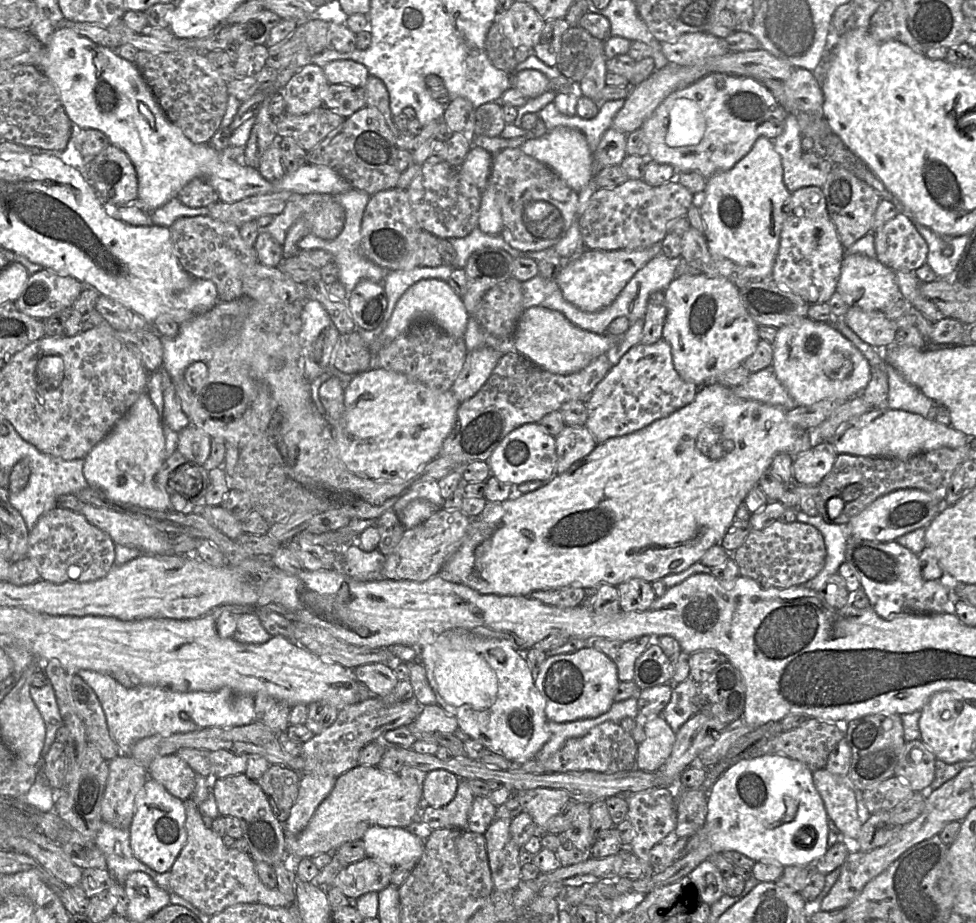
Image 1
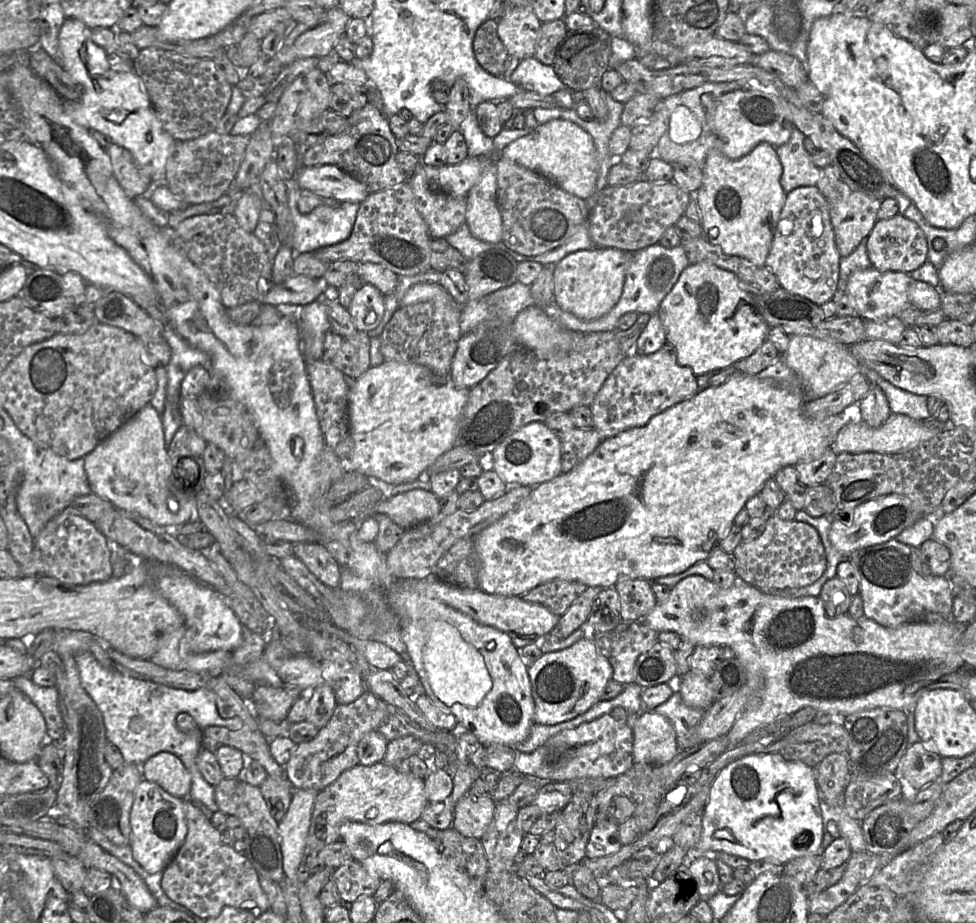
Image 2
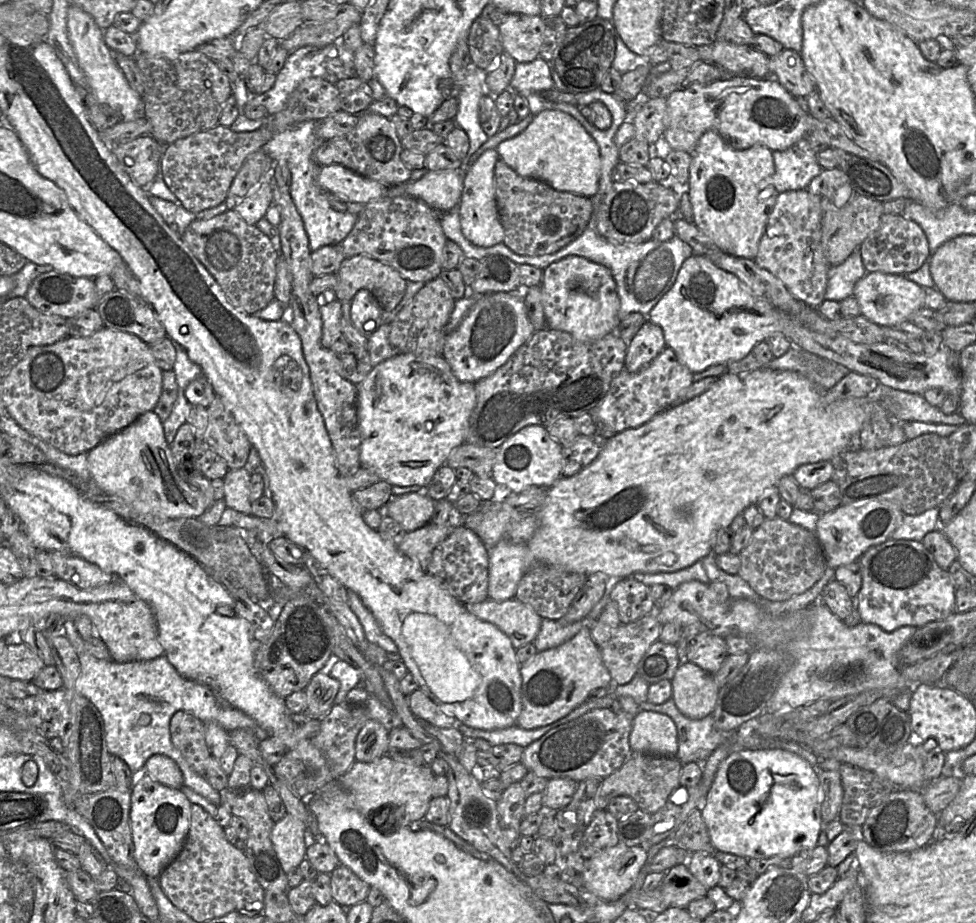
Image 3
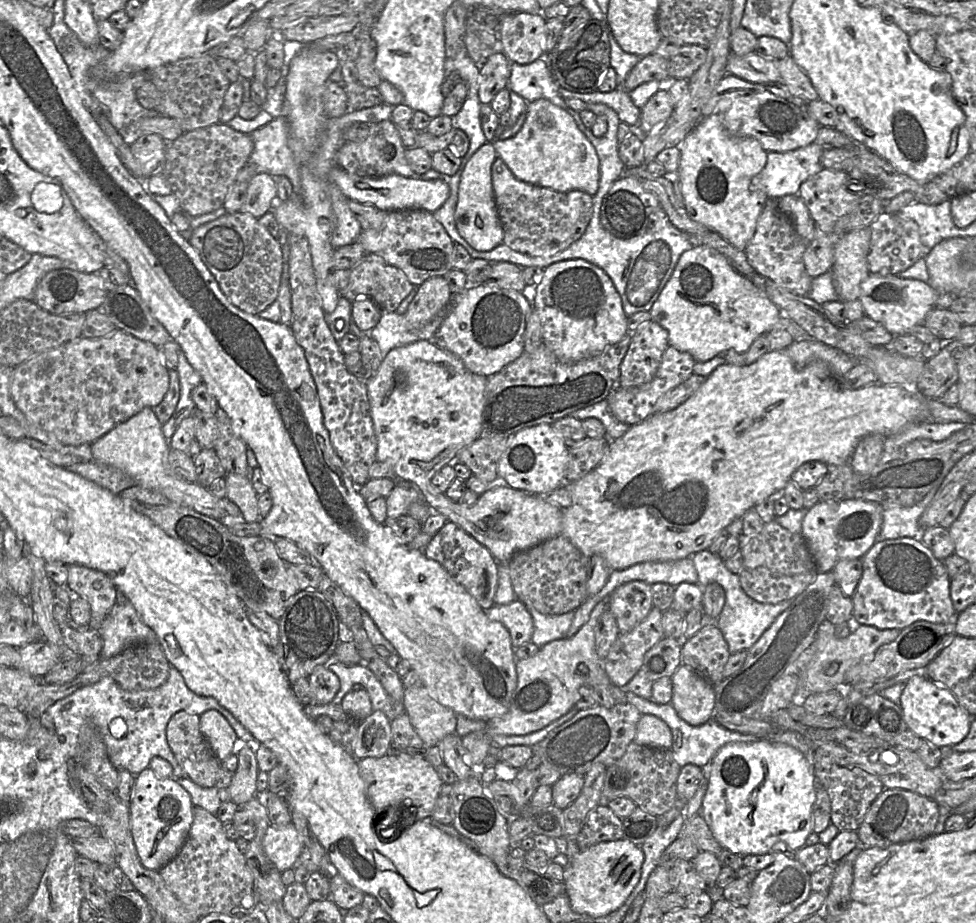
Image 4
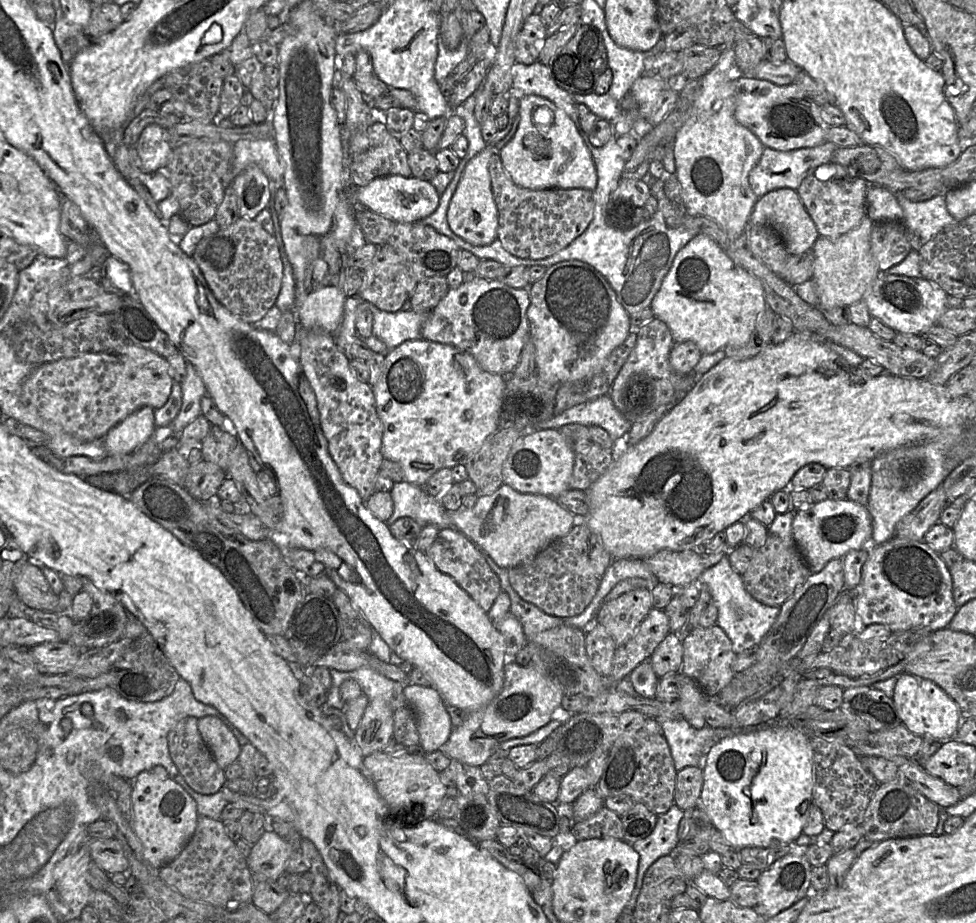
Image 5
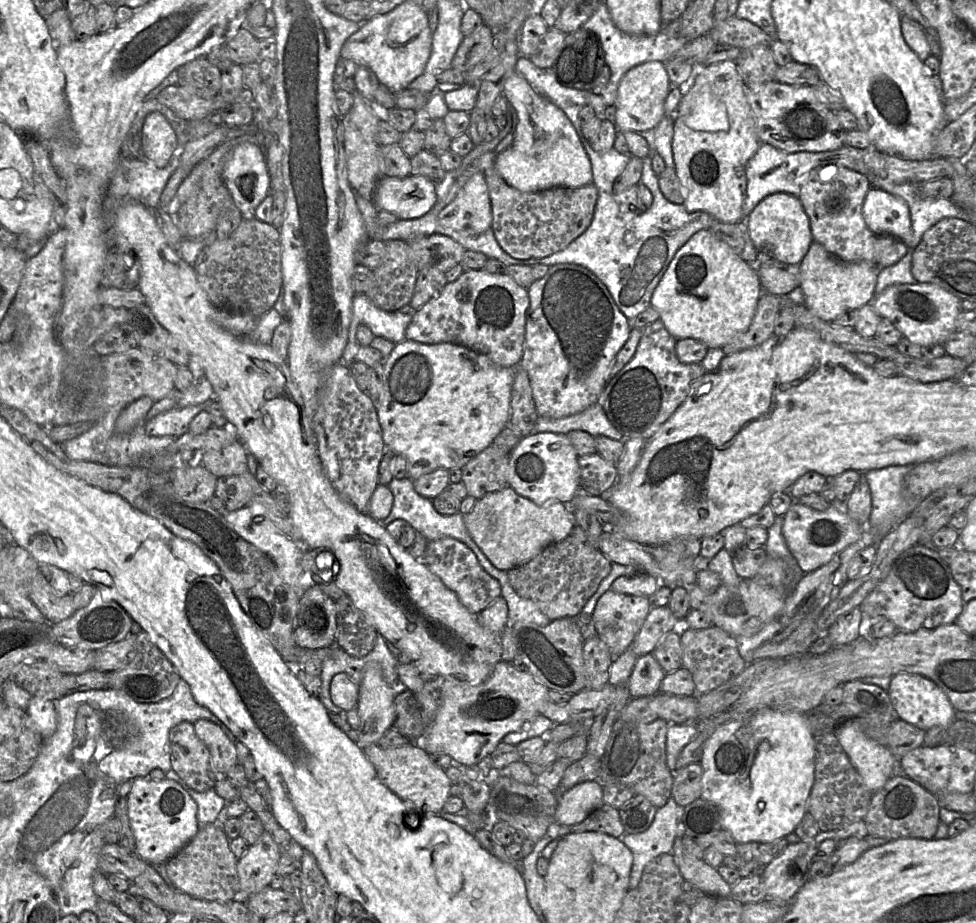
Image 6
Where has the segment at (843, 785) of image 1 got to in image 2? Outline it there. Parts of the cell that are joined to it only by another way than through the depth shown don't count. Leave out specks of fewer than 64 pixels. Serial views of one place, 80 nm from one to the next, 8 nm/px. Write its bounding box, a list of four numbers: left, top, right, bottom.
[820,801,867,853]

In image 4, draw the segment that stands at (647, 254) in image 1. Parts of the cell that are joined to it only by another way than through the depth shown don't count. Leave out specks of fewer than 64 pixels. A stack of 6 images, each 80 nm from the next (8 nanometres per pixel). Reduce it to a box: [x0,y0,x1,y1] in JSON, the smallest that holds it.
[521,259,629,364]

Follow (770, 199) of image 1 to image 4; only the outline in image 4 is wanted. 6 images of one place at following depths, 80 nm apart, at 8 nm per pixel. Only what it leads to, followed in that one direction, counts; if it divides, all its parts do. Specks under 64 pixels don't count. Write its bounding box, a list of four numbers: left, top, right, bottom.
[677,116,770,250]

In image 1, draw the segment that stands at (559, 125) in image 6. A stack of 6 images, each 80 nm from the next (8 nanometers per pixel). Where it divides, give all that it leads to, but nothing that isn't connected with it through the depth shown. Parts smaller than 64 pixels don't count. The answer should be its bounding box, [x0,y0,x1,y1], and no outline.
[519,127,595,192]

